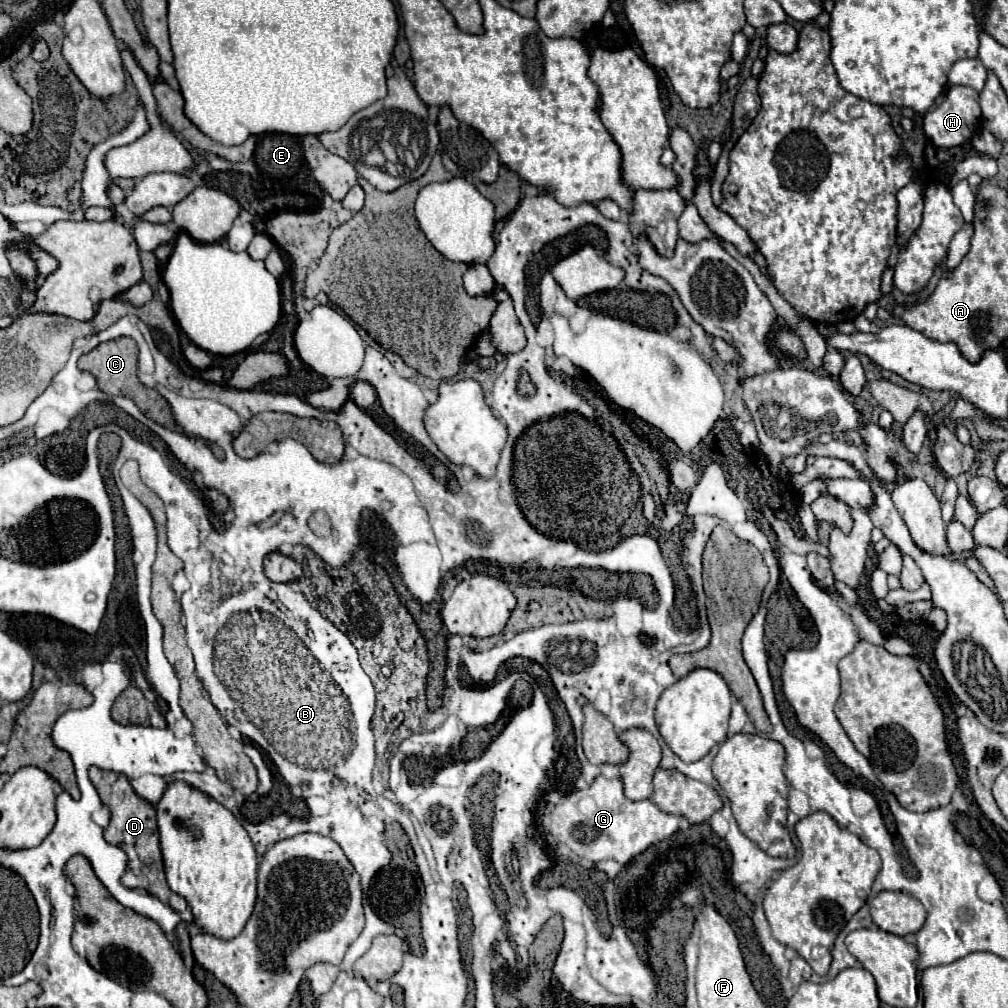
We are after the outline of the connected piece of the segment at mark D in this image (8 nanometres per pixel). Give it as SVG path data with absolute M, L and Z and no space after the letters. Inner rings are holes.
M98 767L90 769L90 781L96 787L100 799L104 805L108 805L112 819L110 825L104 829L104 839L112 845L118 845L126 851L128 855L128 869L126 875L122 877L122 883L130 889L146 889L148 893L156 895L158 899L162 899L162 903L174 907L174 911L184 911L186 909L186 899L172 893L166 877L164 877L164 865L162 865L162 855L160 855L160 841L158 841L158 827L156 827L156 809L146 803L144 799L140 799L128 777L122 773L114 773L114 771L102 771Z

